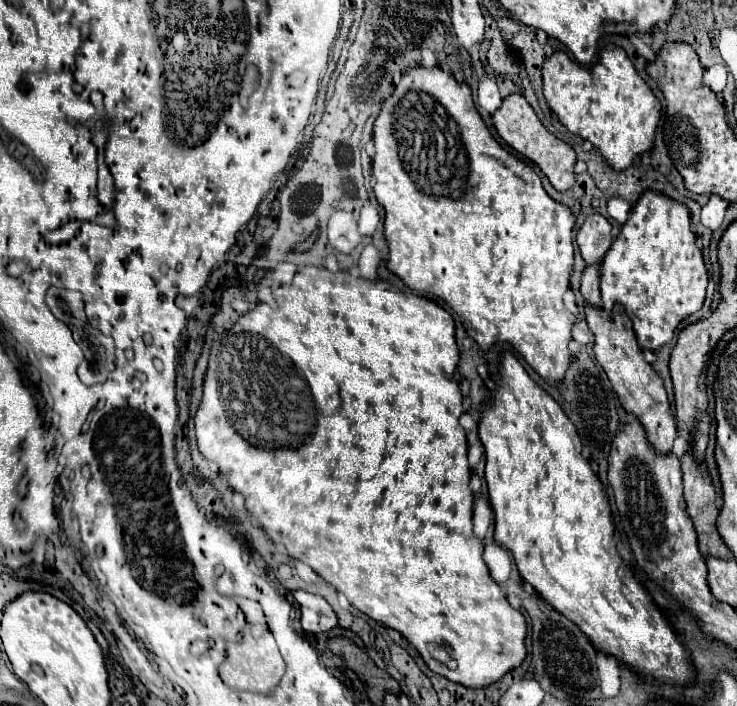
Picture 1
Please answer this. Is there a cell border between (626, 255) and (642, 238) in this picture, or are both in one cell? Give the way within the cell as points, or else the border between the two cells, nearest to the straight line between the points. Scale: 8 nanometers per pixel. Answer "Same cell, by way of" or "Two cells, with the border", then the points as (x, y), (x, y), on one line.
Same cell, by way of (636, 249)

